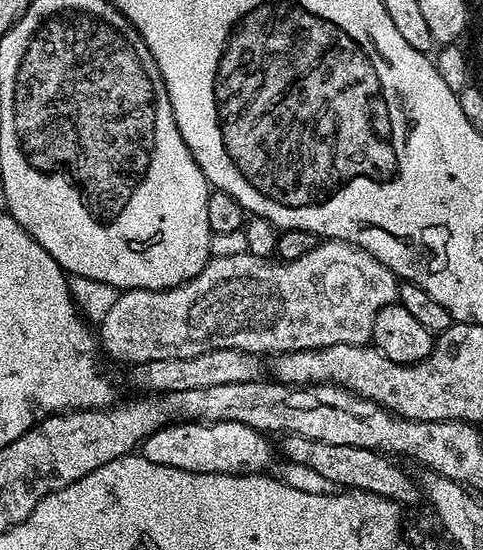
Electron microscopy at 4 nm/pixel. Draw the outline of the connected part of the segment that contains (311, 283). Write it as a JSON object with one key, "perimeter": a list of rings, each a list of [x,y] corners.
{"perimeter":[[[323,240],[305,252],[305,256],[297,256],[297,260],[288,262],[246,253],[212,257],[202,265],[197,276],[168,290],[122,291],[117,304],[113,304],[105,320],[97,326],[102,353],[119,362],[134,364],[201,356],[217,348],[274,356],[294,350],[316,350],[333,344],[365,346],[371,342],[377,312],[392,305],[399,296],[400,279],[394,272],[351,242]]]}

